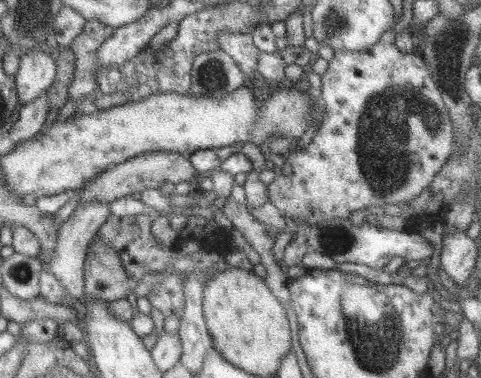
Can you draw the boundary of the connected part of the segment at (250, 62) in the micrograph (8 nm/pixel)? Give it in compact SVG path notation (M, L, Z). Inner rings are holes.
M217 33L217 47L226 52L247 78L247 84L255 82L253 73L257 71L259 49L253 44L251 34Z

